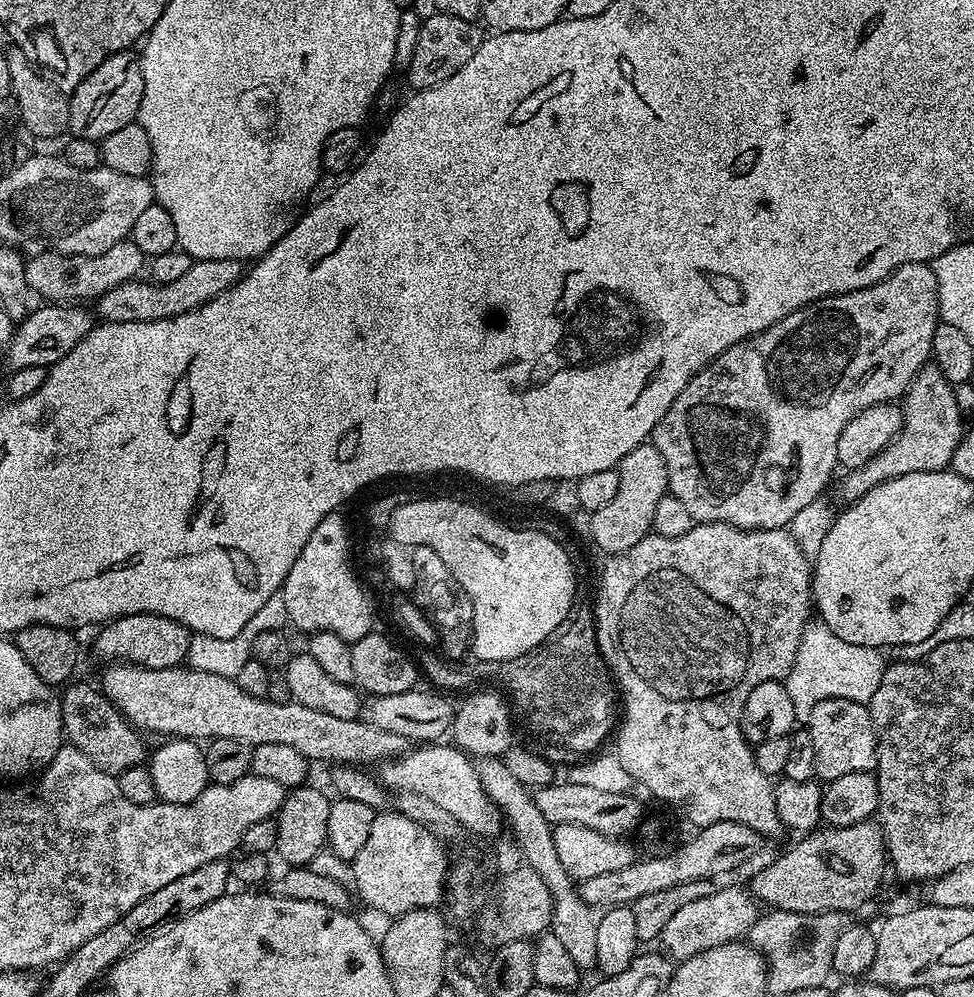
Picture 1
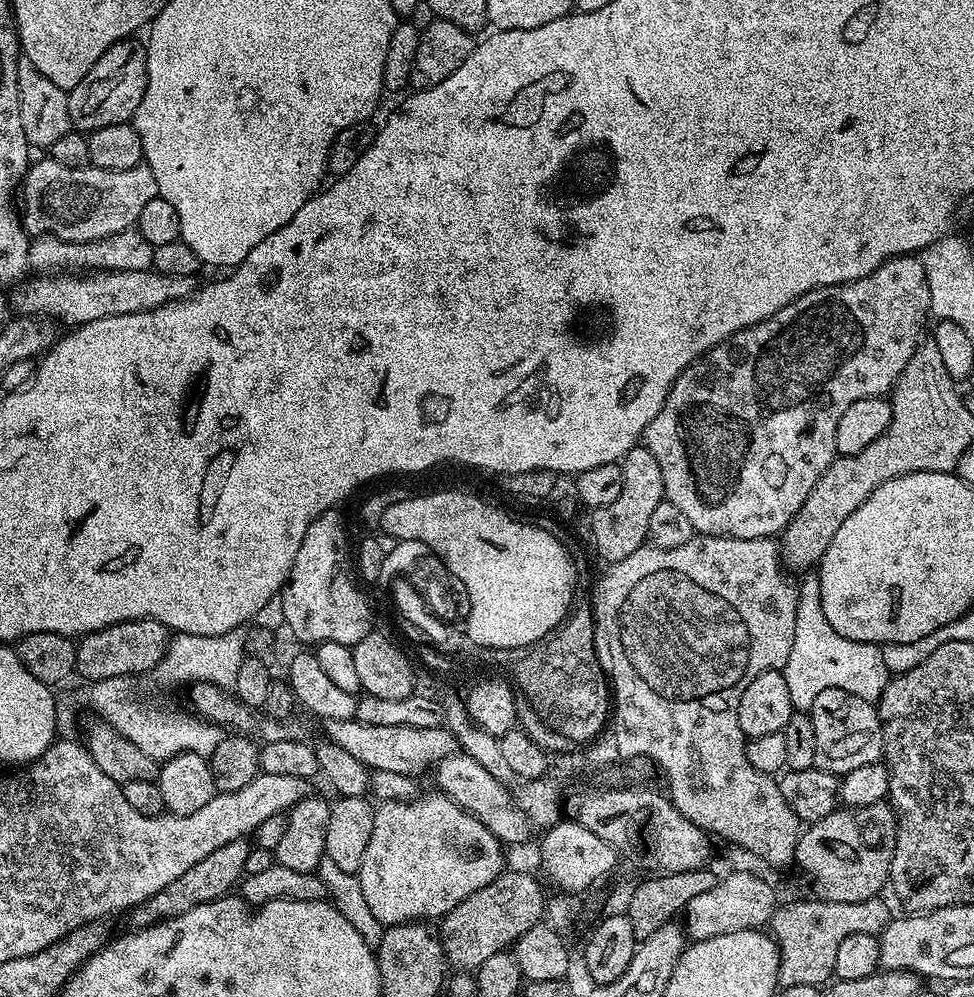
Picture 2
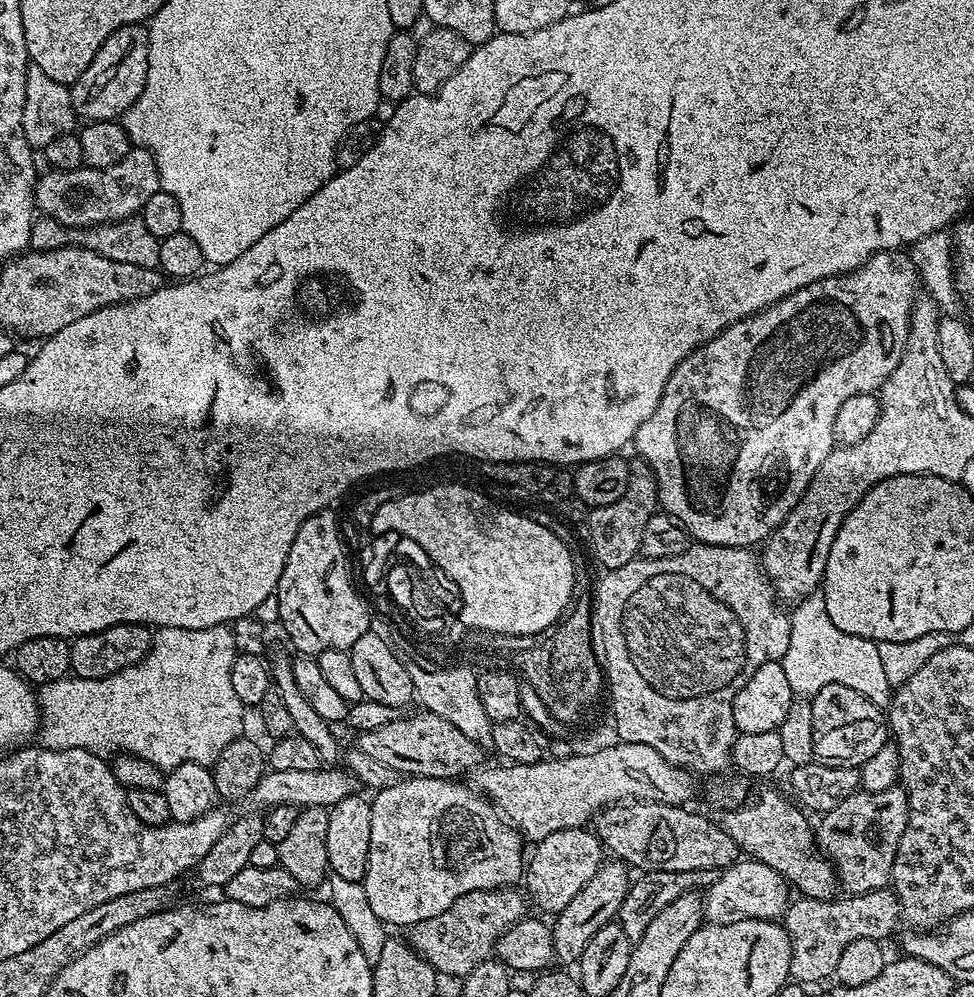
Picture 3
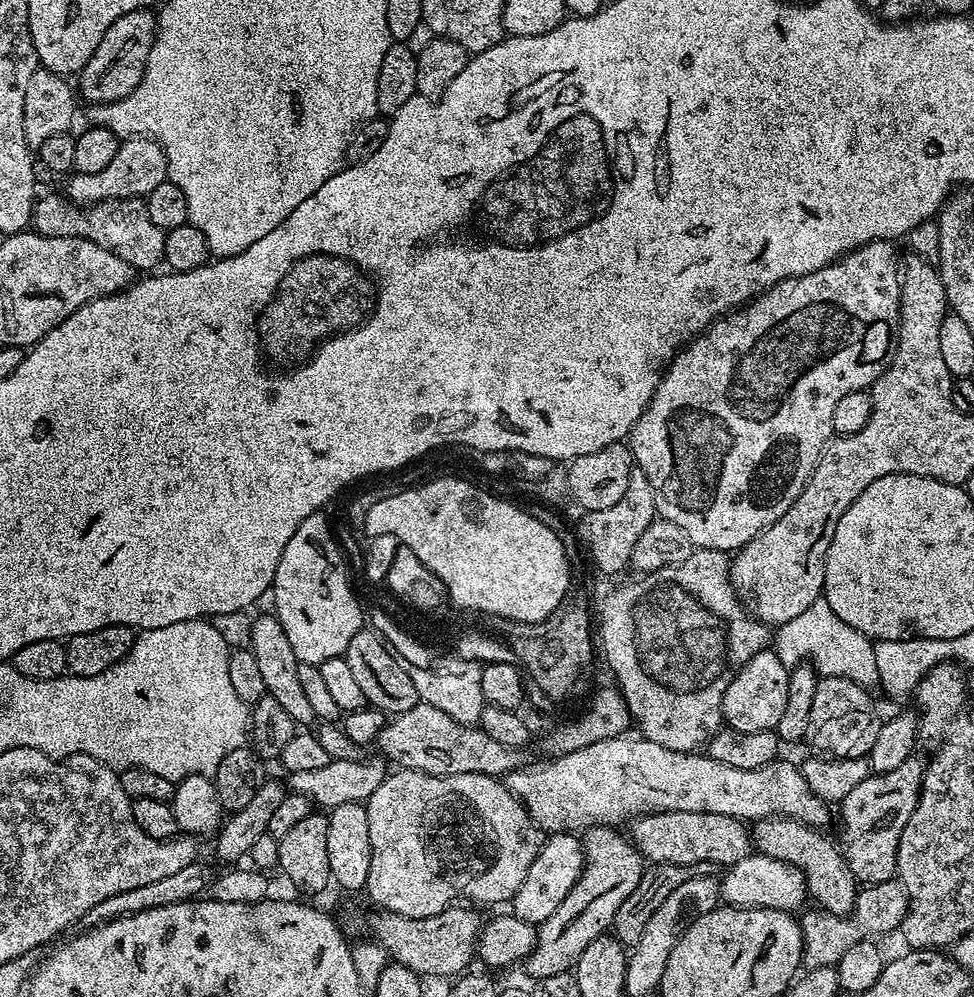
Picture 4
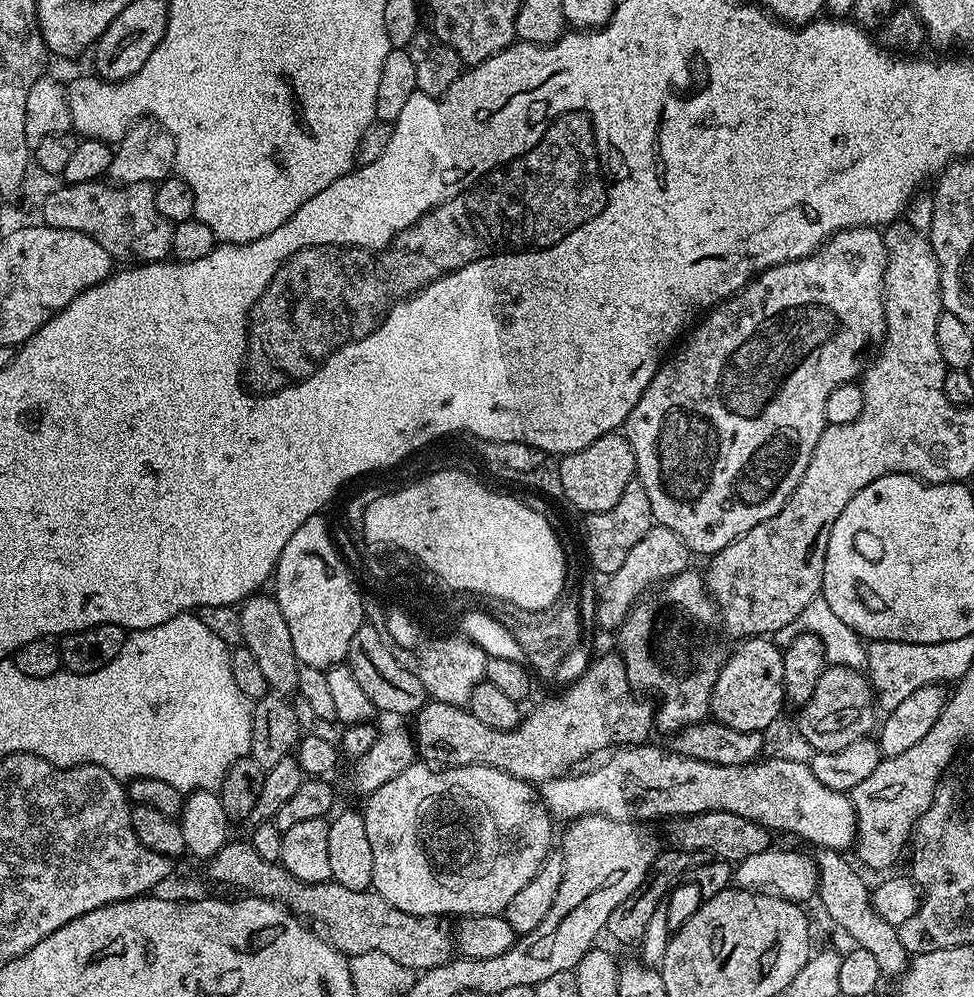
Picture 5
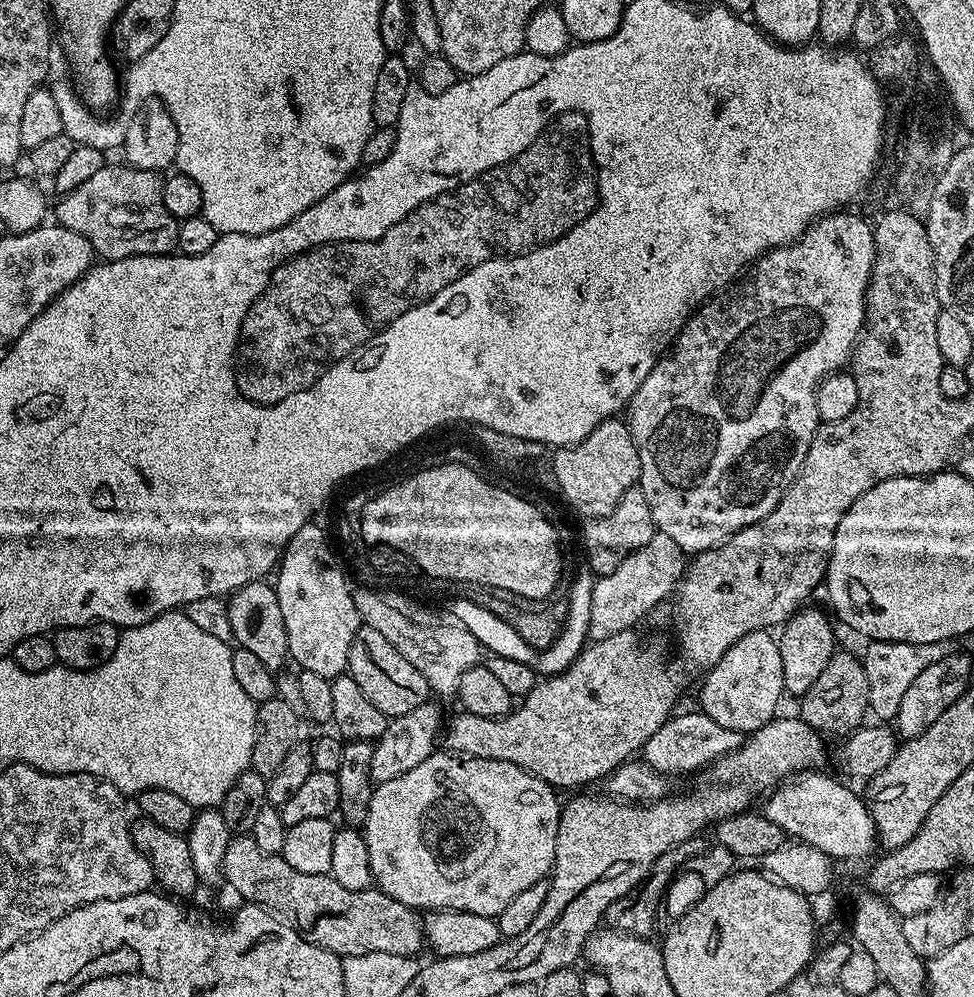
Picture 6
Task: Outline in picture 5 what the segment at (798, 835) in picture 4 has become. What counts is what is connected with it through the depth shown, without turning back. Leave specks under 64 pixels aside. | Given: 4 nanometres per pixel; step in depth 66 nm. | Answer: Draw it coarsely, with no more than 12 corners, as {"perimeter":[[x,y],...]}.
{"perimeter":[[844,852],[815,853],[825,914],[870,950],[881,974],[908,969],[897,925],[878,918],[870,884]]}

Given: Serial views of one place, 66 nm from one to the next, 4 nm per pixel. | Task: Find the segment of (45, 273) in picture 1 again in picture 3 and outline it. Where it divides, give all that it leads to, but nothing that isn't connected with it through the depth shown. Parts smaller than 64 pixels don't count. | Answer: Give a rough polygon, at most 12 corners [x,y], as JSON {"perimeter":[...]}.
{"perimeter":[[139,218],[68,228],[32,222],[38,252],[89,248],[114,262],[160,266],[160,241]]}

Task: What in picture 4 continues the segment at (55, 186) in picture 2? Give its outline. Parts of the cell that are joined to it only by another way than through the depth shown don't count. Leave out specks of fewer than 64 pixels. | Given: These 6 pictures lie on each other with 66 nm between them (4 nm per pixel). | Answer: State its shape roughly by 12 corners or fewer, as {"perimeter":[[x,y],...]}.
{"perimeter":[[129,136],[106,170],[69,175],[81,206],[146,198],[168,179],[164,147]]}

